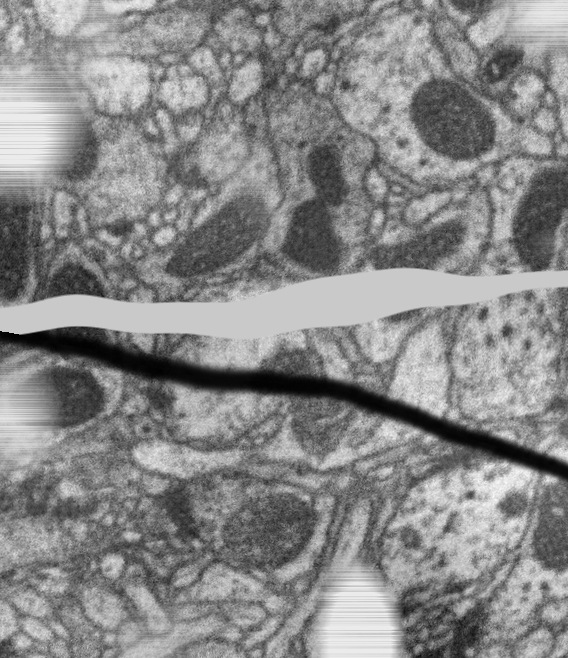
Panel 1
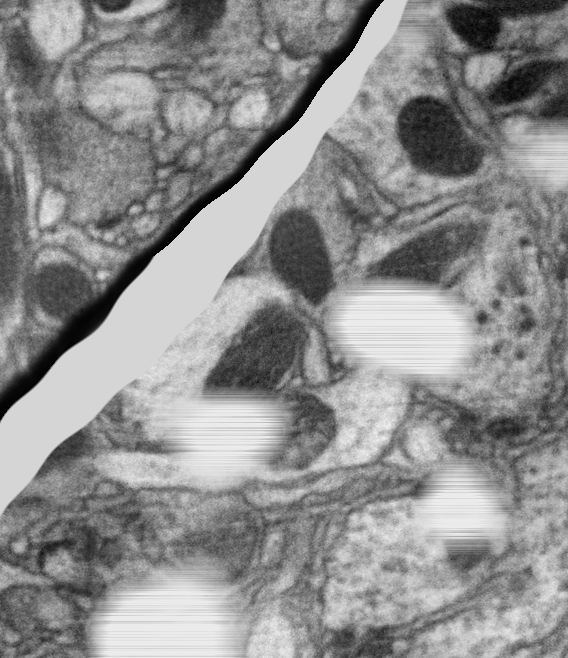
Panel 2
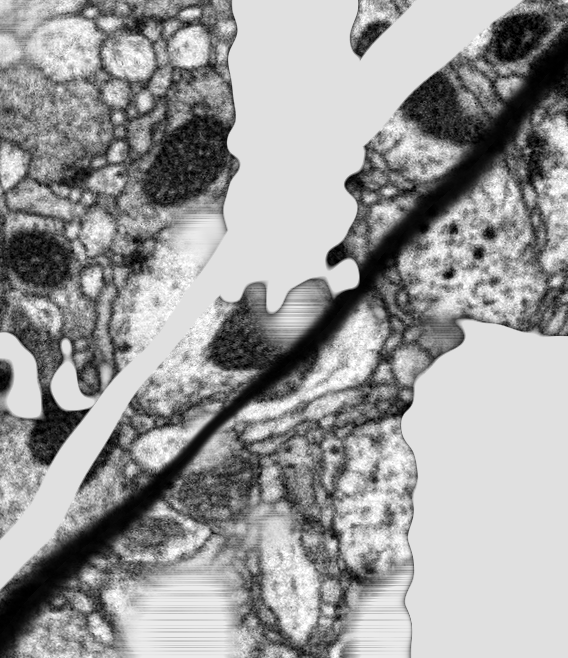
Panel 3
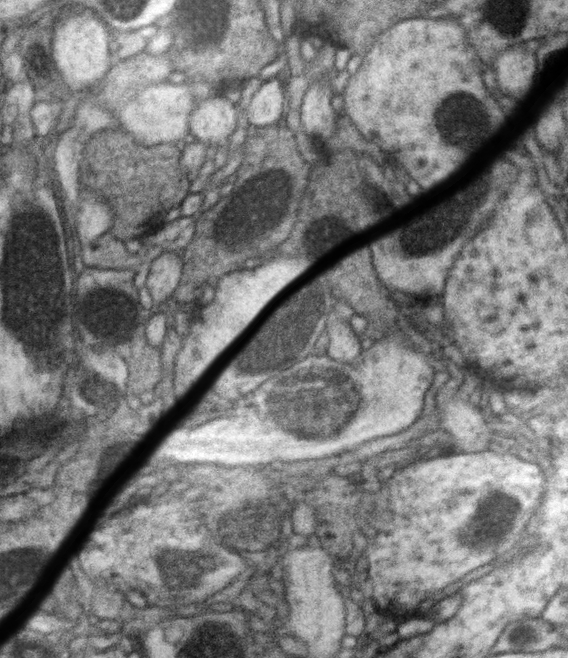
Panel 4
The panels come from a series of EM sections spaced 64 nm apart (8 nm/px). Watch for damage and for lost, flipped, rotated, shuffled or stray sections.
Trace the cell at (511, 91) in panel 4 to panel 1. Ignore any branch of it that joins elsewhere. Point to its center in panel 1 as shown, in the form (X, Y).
(488, 29)

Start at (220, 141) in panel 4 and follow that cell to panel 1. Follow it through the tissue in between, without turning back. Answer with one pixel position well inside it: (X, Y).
(181, 91)

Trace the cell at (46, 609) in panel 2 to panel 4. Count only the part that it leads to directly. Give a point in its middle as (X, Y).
(107, 606)

